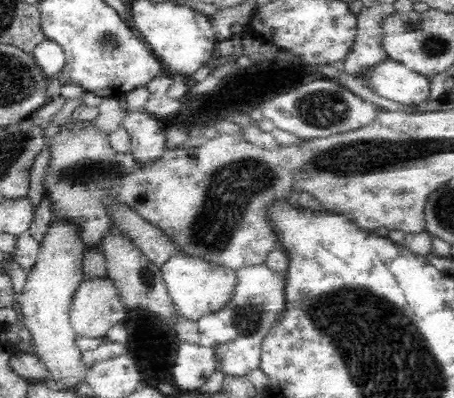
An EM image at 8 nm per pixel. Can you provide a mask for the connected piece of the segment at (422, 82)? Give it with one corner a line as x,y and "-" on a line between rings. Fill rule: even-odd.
393,60
367,65
355,77
373,93
404,105
421,103
429,97
429,78
412,72

